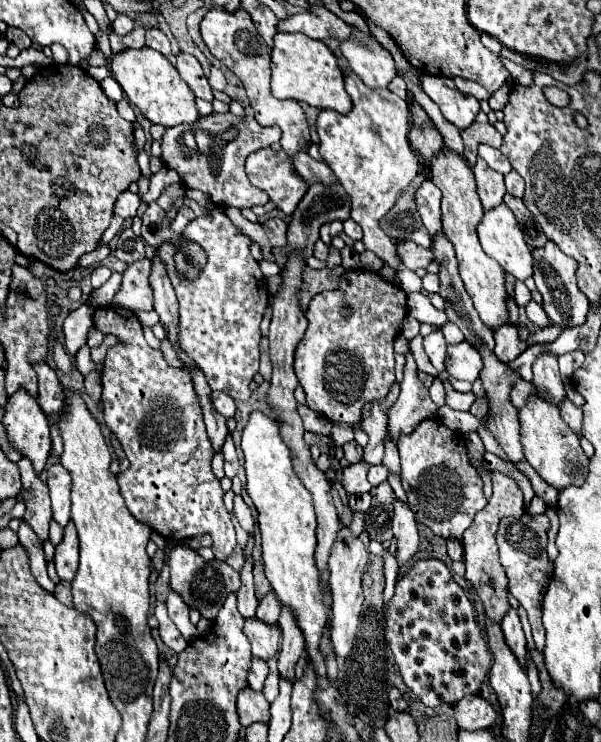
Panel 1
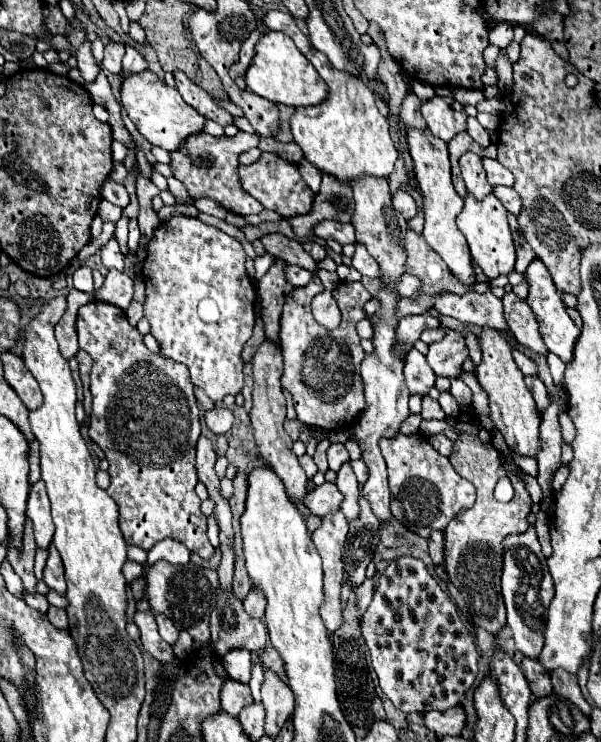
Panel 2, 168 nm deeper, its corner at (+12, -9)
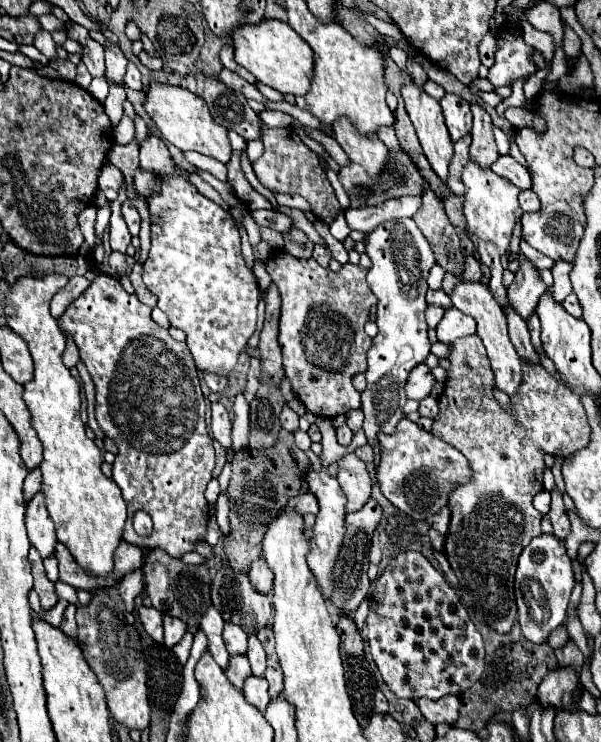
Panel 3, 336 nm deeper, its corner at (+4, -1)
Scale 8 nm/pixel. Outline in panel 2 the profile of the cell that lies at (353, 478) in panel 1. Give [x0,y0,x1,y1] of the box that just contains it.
[304,481,344,517]

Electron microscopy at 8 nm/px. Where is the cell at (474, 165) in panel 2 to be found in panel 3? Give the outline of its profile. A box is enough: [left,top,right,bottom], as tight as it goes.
[470,103,498,167]

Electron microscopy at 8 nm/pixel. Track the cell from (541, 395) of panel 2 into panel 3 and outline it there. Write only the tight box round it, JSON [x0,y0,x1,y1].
[504,305,540,363]

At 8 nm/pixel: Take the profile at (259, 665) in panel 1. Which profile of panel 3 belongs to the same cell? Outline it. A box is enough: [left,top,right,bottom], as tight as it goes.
[222,623,248,655]

